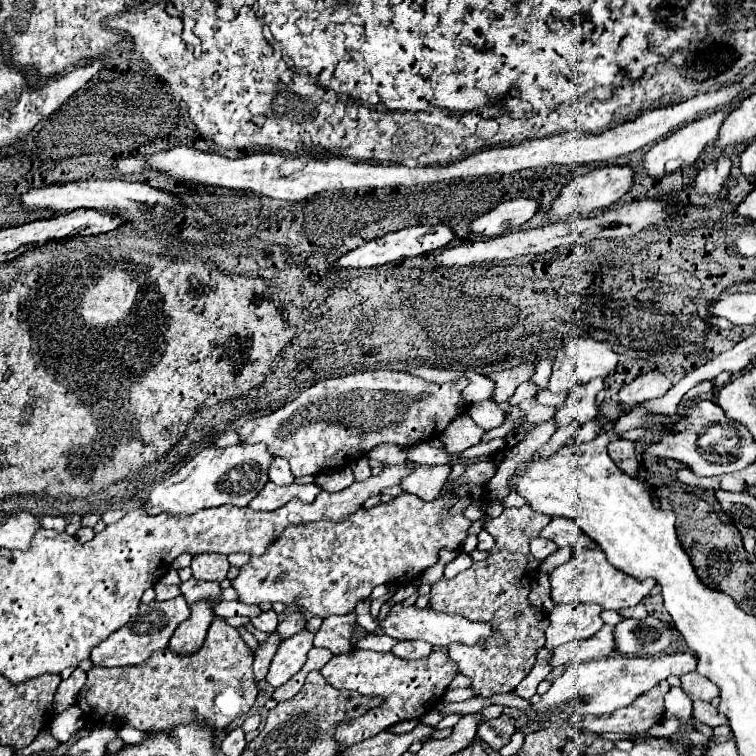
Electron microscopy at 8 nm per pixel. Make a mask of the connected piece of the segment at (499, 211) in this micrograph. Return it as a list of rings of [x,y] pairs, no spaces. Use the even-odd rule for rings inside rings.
[[[510,199],[494,207],[492,211],[480,215],[470,223],[470,233],[480,237],[496,237],[502,233],[510,233],[520,227],[538,211],[538,201],[534,199]]]

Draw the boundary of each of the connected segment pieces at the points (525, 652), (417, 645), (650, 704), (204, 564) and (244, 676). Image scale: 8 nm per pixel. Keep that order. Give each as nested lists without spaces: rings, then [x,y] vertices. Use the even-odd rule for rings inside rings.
[[[524,505],[520,509],[504,509],[500,517],[486,525],[486,531],[494,535],[496,545],[490,549],[490,557],[474,563],[470,569],[454,579],[440,579],[432,585],[430,607],[446,613],[456,613],[466,619],[488,621],[498,635],[478,645],[450,645],[448,657],[458,665],[458,671],[472,679],[474,697],[492,697],[498,693],[510,693],[530,673],[536,663],[538,651],[544,647],[544,631],[548,629],[548,617],[528,603],[530,585],[536,577],[538,561],[528,549],[528,541],[540,533],[550,521],[548,515],[532,511]]]
[[[400,641],[392,653],[402,657],[402,659],[424,659],[434,651],[432,645],[424,643],[424,641]]]
[[[668,681],[658,683],[652,687],[652,691],[646,691],[640,695],[640,699],[634,699],[628,707],[614,711],[610,715],[574,715],[570,721],[582,729],[588,729],[592,733],[604,733],[604,731],[614,731],[614,733],[628,733],[628,735],[642,735],[646,733],[652,725],[656,725],[664,717],[664,695],[668,693],[670,685]]]
[[[202,553],[192,559],[192,575],[200,581],[216,581],[222,583],[228,575],[230,563],[224,555],[218,553]]]
[[[216,617],[208,629],[202,649],[194,655],[174,655],[172,651],[156,651],[152,659],[132,667],[94,667],[82,687],[76,703],[84,711],[86,721],[94,725],[132,725],[142,731],[168,733],[174,725],[200,723],[214,731],[230,727],[246,715],[254,705],[258,687],[252,677],[254,655],[240,637],[238,629],[228,625],[224,617]]]

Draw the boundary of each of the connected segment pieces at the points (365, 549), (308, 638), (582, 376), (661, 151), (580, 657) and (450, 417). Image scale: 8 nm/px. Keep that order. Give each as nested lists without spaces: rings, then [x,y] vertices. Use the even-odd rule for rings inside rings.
[[[480,457],[478,461],[472,461],[464,475],[452,483],[452,487],[434,501],[424,501],[416,495],[398,495],[390,503],[380,503],[372,509],[360,509],[356,515],[348,517],[346,521],[334,523],[334,521],[316,521],[308,525],[292,525],[288,527],[280,539],[266,549],[264,555],[252,557],[248,565],[240,569],[240,575],[232,581],[232,587],[238,591],[238,599],[244,603],[284,603],[284,605],[296,605],[310,615],[328,617],[328,615],[346,615],[354,611],[356,603],[362,599],[368,599],[372,589],[378,585],[386,585],[390,581],[410,583],[416,577],[420,577],[426,569],[438,563],[438,553],[442,549],[458,551],[462,541],[468,535],[468,529],[472,525],[470,519],[464,517],[464,511],[472,505],[484,499],[486,483],[494,477],[496,463],[490,457]]]
[[[302,631],[280,643],[280,647],[272,659],[270,671],[266,675],[266,681],[272,687],[284,685],[292,675],[296,675],[304,667],[304,663],[308,659],[308,651],[312,649],[312,639],[314,639],[314,633]]]
[[[576,337],[576,339],[568,339],[568,343],[556,353],[556,359],[554,359],[554,367],[552,367],[552,377],[550,377],[550,385],[548,389],[552,393],[566,393],[572,391],[572,387],[576,385],[584,385],[596,377],[608,377],[616,371],[616,363],[618,363],[618,357],[610,343],[606,341],[596,341],[592,337]]]
[[[726,109],[726,111],[716,111],[716,113],[708,115],[708,117],[696,119],[696,121],[692,121],[692,123],[680,127],[678,131],[674,131],[670,137],[666,137],[664,141],[660,141],[658,145],[654,145],[654,147],[644,155],[644,159],[642,159],[642,163],[644,163],[644,175],[650,177],[650,179],[658,179],[658,177],[664,177],[664,175],[670,175],[670,173],[678,173],[678,171],[686,169],[686,167],[690,167],[690,165],[700,157],[702,149],[704,149],[710,141],[714,141],[716,133],[718,133],[718,129],[720,129],[720,125],[722,125],[722,121],[724,121],[724,115],[726,115],[728,111],[730,111],[730,109]]]
[[[604,625],[594,637],[590,639],[576,639],[572,643],[566,643],[558,647],[552,655],[552,665],[564,665],[564,663],[584,663],[590,659],[602,659],[616,653],[616,641],[614,641],[614,625]]]
[[[364,371],[320,381],[278,411],[246,421],[238,435],[244,443],[266,443],[268,451],[284,457],[296,477],[352,463],[380,443],[412,447],[440,437],[458,415],[466,413],[462,389],[468,379],[436,385],[404,371]]]

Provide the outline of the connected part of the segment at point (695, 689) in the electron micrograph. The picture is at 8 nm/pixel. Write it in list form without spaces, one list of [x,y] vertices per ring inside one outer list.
[[[690,671],[690,673],[686,673],[686,675],[682,675],[680,677],[680,681],[682,681],[682,689],[690,695],[690,699],[700,699],[700,701],[712,701],[714,697],[718,697],[718,687],[712,683],[712,681],[708,681],[708,679],[704,679],[700,673],[696,673],[696,671]]]

